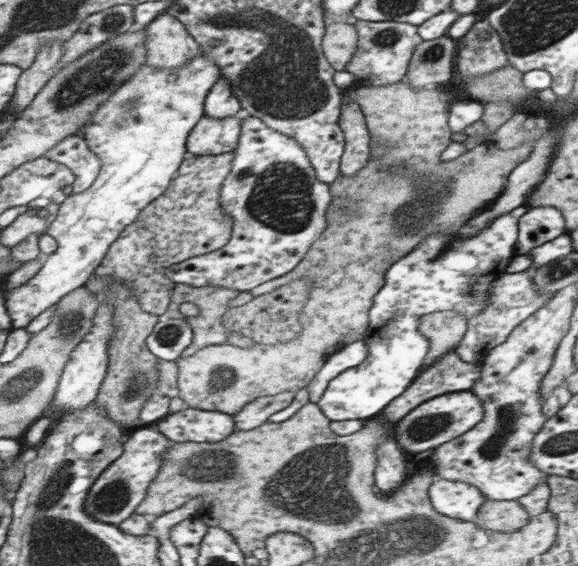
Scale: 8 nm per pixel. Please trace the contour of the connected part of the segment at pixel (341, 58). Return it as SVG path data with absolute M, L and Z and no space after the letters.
M352 20L344 24L328 24L324 34L324 54L338 72L346 70L356 50L358 50L358 30L352 24Z

